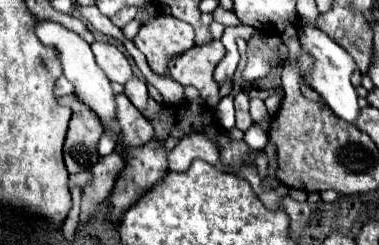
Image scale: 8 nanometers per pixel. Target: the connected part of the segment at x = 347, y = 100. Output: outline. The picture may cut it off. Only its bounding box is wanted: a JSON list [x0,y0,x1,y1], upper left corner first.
[300,26,360,124]

